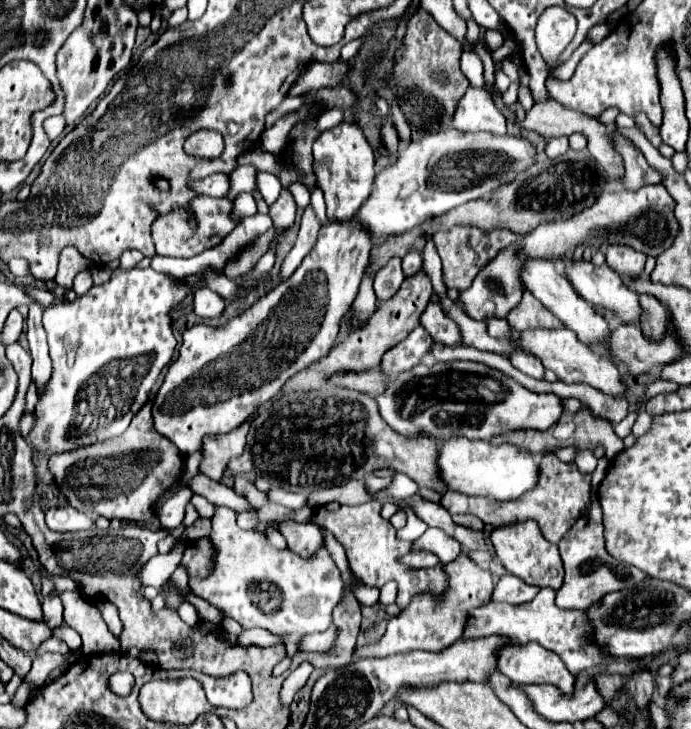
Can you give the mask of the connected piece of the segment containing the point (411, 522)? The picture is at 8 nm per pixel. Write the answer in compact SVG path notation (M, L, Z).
M407 508L407 526L399 530L399 538L401 540L417 540L429 526L423 520L417 520L415 512L411 508Z

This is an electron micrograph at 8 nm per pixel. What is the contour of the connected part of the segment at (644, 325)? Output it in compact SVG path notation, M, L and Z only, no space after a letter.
M639 294L639 300L643 308L640 327L645 336L659 340L666 331L667 309L649 294Z

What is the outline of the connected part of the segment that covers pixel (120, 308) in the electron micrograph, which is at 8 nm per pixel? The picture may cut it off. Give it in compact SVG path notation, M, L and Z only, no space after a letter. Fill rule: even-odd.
M135 268L129 272L117 270L109 284L93 286L85 296L77 296L73 302L57 302L47 308L43 326L49 336L53 374L33 410L35 422L29 432L33 448L37 452L57 454L121 436L125 428L129 428L135 412L149 400L157 376L173 356L175 336L171 332L171 310L187 294L193 294L199 288L201 286L189 286L185 280L175 282L153 268Z

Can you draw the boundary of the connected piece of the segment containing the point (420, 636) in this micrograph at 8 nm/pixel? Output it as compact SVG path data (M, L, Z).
M461 552L451 564L443 566L445 572L449 574L449 592L441 596L441 602L437 602L429 594L417 596L397 618L389 620L387 632L383 638L375 644L361 646L353 652L353 656L391 656L391 654L401 654L409 650L427 650L427 652L441 652L449 644L461 638L461 632L465 630L465 616L477 606L483 606L491 600L493 594L493 578L489 570L483 570L477 566L465 552Z

